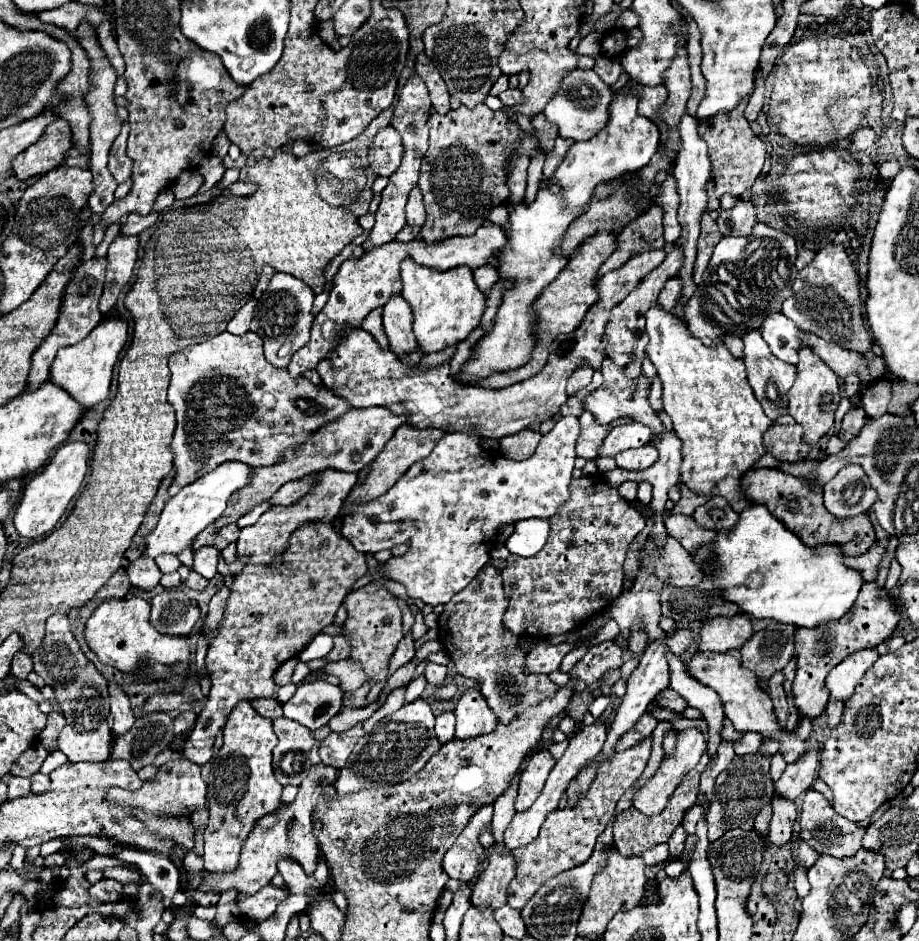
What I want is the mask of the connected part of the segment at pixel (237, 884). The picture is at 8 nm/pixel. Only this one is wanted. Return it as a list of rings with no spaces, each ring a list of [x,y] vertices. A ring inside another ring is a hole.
[[[315,764],[309,768],[307,778],[303,780],[303,784],[299,786],[299,792],[295,796],[295,800],[291,804],[283,804],[277,812],[263,816],[255,828],[251,830],[251,834],[247,836],[243,850],[241,850],[241,860],[239,860],[239,868],[235,872],[229,874],[205,874],[205,876],[187,876],[187,882],[183,888],[193,888],[193,890],[201,890],[201,892],[225,892],[229,888],[235,888],[237,892],[245,892],[245,894],[255,894],[259,892],[265,884],[271,882],[271,878],[277,874],[277,862],[283,858],[295,860],[303,866],[303,870],[307,872],[307,876],[313,876],[317,862],[321,858],[321,850],[317,840],[311,834],[311,792],[315,790],[315,786],[323,786],[323,784],[333,784],[337,778],[337,770],[325,764]]]

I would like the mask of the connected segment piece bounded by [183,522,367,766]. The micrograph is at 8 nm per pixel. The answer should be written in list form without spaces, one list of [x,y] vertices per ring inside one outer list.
[[[319,522],[297,528],[291,534],[287,552],[283,552],[275,564],[267,564],[267,568],[263,568],[263,564],[247,564],[233,576],[217,636],[205,656],[211,690],[185,742],[183,754],[187,760],[199,766],[211,760],[215,736],[239,700],[273,698],[275,670],[289,658],[299,656],[307,642],[333,622],[343,598],[365,572],[365,554],[359,554],[351,542],[339,534],[335,524]]]

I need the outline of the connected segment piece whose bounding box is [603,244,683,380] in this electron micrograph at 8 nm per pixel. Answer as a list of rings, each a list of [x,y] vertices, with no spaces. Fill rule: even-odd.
[[[673,244],[671,252],[667,254],[667,258],[663,260],[661,266],[657,266],[653,272],[649,272],[639,284],[637,288],[623,300],[619,302],[613,310],[611,310],[611,320],[607,322],[607,328],[605,328],[605,334],[603,338],[607,340],[607,348],[605,348],[605,354],[607,358],[611,358],[621,370],[623,374],[629,378],[629,380],[637,380],[639,374],[643,372],[643,358],[645,358],[645,346],[649,342],[647,338],[647,332],[645,332],[645,312],[657,302],[657,296],[659,292],[663,290],[663,284],[675,276],[679,272],[679,268],[683,266],[683,250]]]

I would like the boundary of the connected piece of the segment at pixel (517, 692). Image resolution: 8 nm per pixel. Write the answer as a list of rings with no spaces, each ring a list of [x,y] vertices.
[[[487,566],[467,588],[451,598],[439,616],[439,640],[443,650],[455,662],[455,668],[461,676],[473,678],[479,684],[479,690],[487,698],[489,708],[503,724],[513,720],[521,710],[537,704],[539,700],[545,700],[559,688],[545,674],[525,674],[525,652],[517,646],[519,638],[515,638],[503,626],[505,608],[507,598],[503,594],[503,580],[499,570]]]

